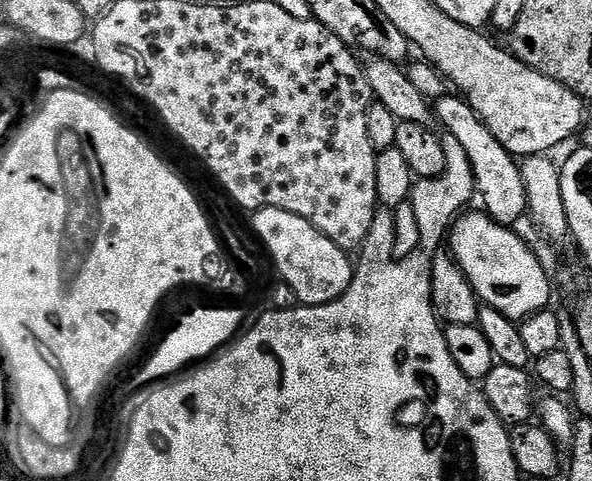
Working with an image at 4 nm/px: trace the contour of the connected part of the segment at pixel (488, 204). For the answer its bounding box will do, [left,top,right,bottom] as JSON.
[435,93,527,227]

